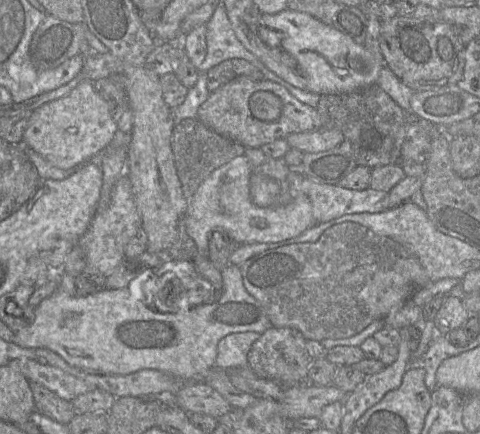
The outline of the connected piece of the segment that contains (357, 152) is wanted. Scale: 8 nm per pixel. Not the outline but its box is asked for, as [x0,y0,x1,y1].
[316,83,409,169]

